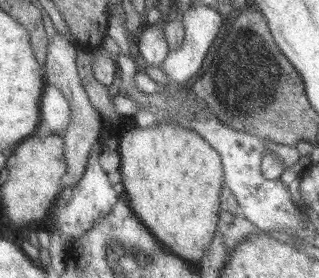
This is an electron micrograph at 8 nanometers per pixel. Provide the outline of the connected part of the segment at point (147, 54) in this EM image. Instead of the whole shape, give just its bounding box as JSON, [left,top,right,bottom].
[136,23,168,67]

